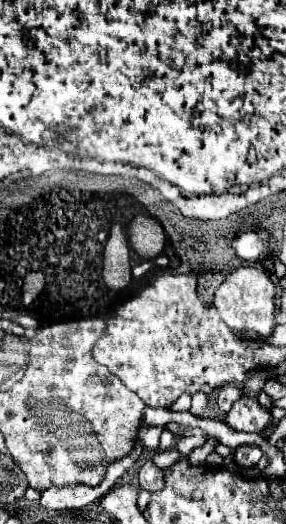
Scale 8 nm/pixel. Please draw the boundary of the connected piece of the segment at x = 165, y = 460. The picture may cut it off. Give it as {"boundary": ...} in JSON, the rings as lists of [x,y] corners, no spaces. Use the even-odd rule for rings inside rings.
{"boundary":[[[171,448],[164,452],[155,453],[152,457],[152,461],[155,465],[161,467],[161,469],[165,469],[175,463],[179,459],[180,455],[181,454],[175,448]]]}

